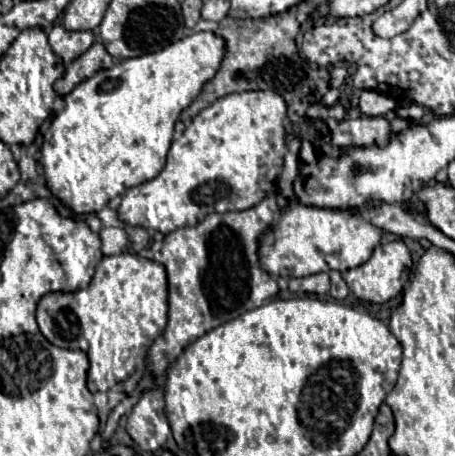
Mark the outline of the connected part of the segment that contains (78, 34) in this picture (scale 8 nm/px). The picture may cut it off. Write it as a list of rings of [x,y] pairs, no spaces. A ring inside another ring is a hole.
[[[55,25],[49,33],[49,45],[55,55],[65,61],[65,65],[81,57],[81,53],[85,53],[85,49],[93,45],[93,41],[97,41],[97,35],[93,31],[67,31],[61,25]]]

